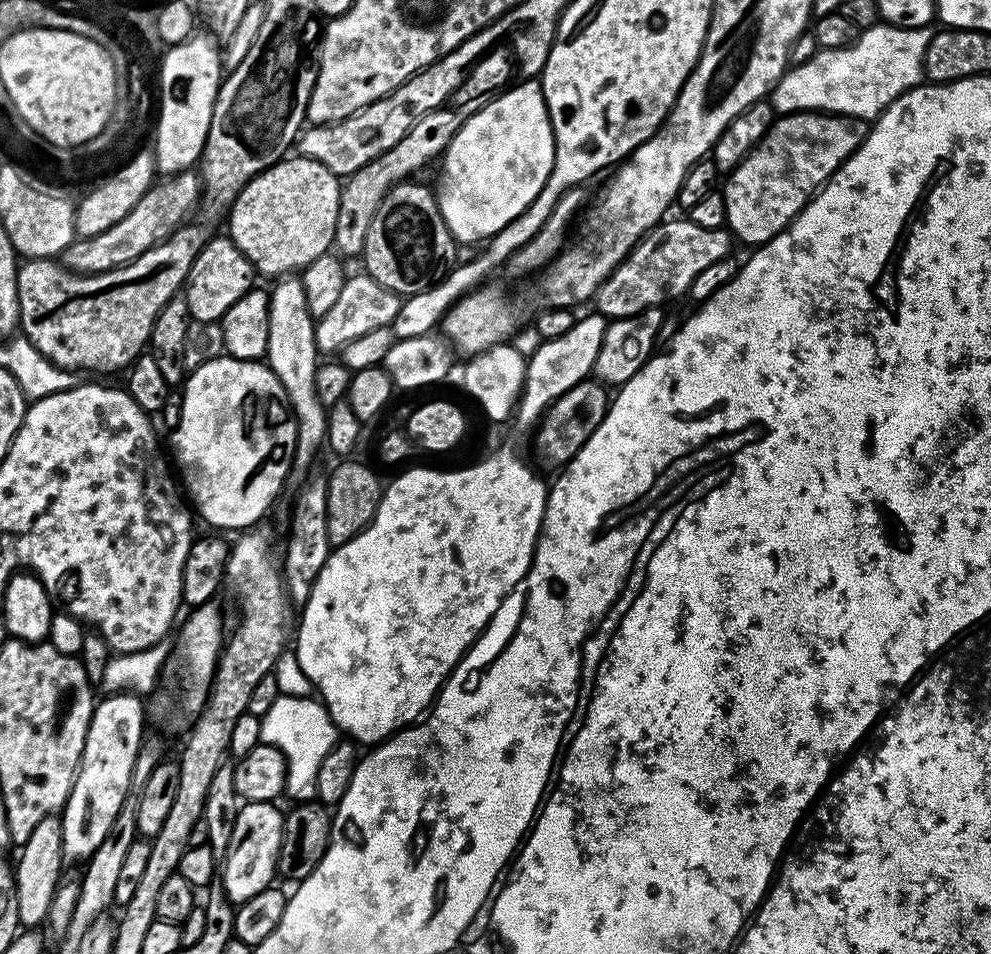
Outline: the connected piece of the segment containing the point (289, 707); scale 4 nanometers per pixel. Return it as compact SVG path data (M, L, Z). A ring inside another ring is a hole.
M312 696L275 697L277 700L260 716L260 738L265 744L274 747L284 756L286 771L284 773L284 792L293 796L293 801L308 802L316 796L316 779L322 758L332 749L338 739L338 725L319 699Z

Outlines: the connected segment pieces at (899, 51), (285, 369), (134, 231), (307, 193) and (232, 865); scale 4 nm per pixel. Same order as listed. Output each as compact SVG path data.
M877 22L861 32L864 33L843 48L817 51L817 56L810 57L805 64L789 67L770 93L773 109L780 114L819 110L872 122L897 96L921 83L925 75L924 55L934 35L931 27L898 28L895 24Z
M288 274L276 289L271 289L268 302L268 351L266 363L272 372L282 382L284 393L288 396L288 402L293 416L296 417L296 454L295 463L308 464L319 444L323 445L328 431L328 418L324 405L318 402L316 394L316 369L318 367L318 349L316 347L316 325L314 317L308 313L308 298L304 293L304 285L295 275Z
M185 170L179 174L173 175L165 184L157 183L155 186L148 189L144 194L143 201L136 205L131 212L127 212L121 218L117 224L112 224L110 230L106 230L102 234L91 238L76 238L70 246L66 246L66 250L61 252L58 260L61 265L68 265L74 272L108 272L111 268L118 268L127 265L129 262L136 262L143 257L144 253L149 248L156 247L157 244L168 239L169 236L173 235L181 227L184 215L192 208L192 203L197 203L198 192L196 196L196 184L198 188L198 180L192 177L191 171Z
M303 154L295 155L289 160L277 159L271 166L265 167L253 176L243 190L232 199L226 213L227 239L236 245L236 249L252 263L253 269L259 275L260 272L264 276L272 276L275 272L288 274L296 270L292 268L303 269L325 255L333 247L336 239L341 181L329 168L322 166L322 162L312 160Z
M248 802L236 813L228 849L222 853L224 892L233 900L233 905L242 904L244 900L254 897L257 892L273 883L272 875L276 872L276 855L280 852L280 840L282 844L286 836L285 813L279 812L276 806L272 802Z

